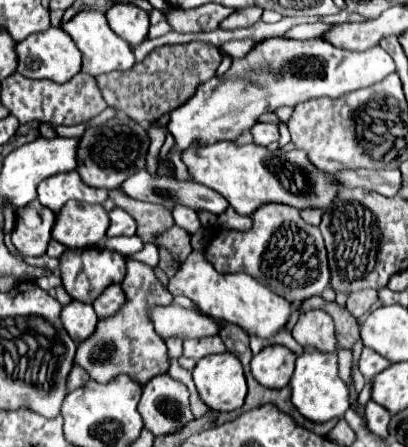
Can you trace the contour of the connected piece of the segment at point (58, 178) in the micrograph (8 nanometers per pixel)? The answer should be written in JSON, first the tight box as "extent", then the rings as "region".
{"extent":[38,172,108,214],"region":[[[78,172],[50,176],[48,180],[44,180],[38,186],[40,204],[50,208],[54,214],[58,214],[68,200],[78,200],[78,202],[88,202],[88,204],[104,204],[106,198],[108,198],[106,190],[86,186],[80,180]]]}

